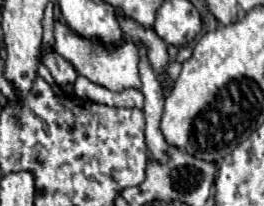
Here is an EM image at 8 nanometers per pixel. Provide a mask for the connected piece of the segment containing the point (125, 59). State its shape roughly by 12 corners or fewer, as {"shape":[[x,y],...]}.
{"shape":[[55,24],[55,50],[81,76],[115,90],[141,88],[129,40],[105,48]]}

